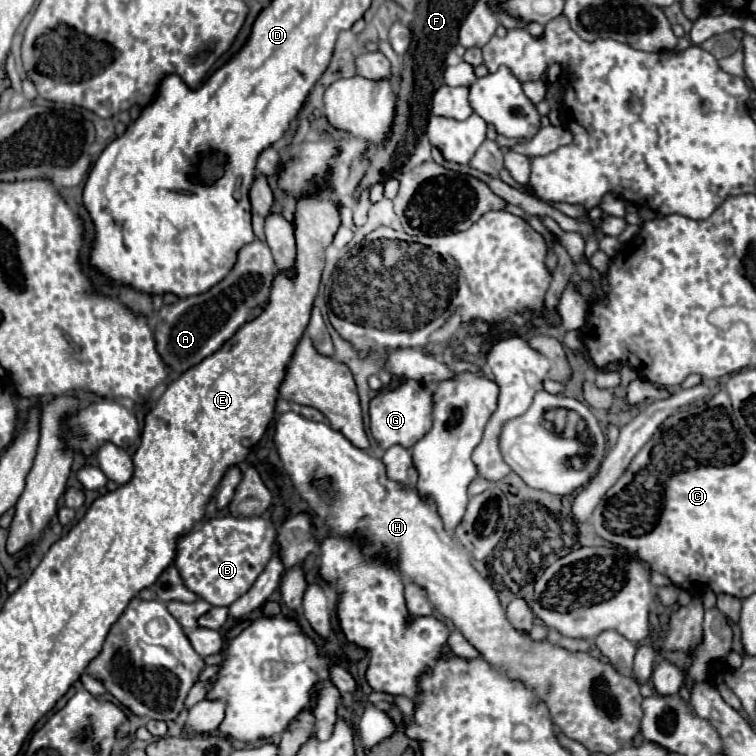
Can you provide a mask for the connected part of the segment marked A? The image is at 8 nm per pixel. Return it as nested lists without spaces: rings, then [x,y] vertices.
[[[254,240],[238,250],[234,268],[208,292],[182,298],[170,306],[162,306],[156,314],[154,340],[164,364],[174,374],[182,374],[222,348],[222,344],[230,340],[240,326],[254,318],[256,308],[268,300],[274,278],[276,268],[268,244]]]

